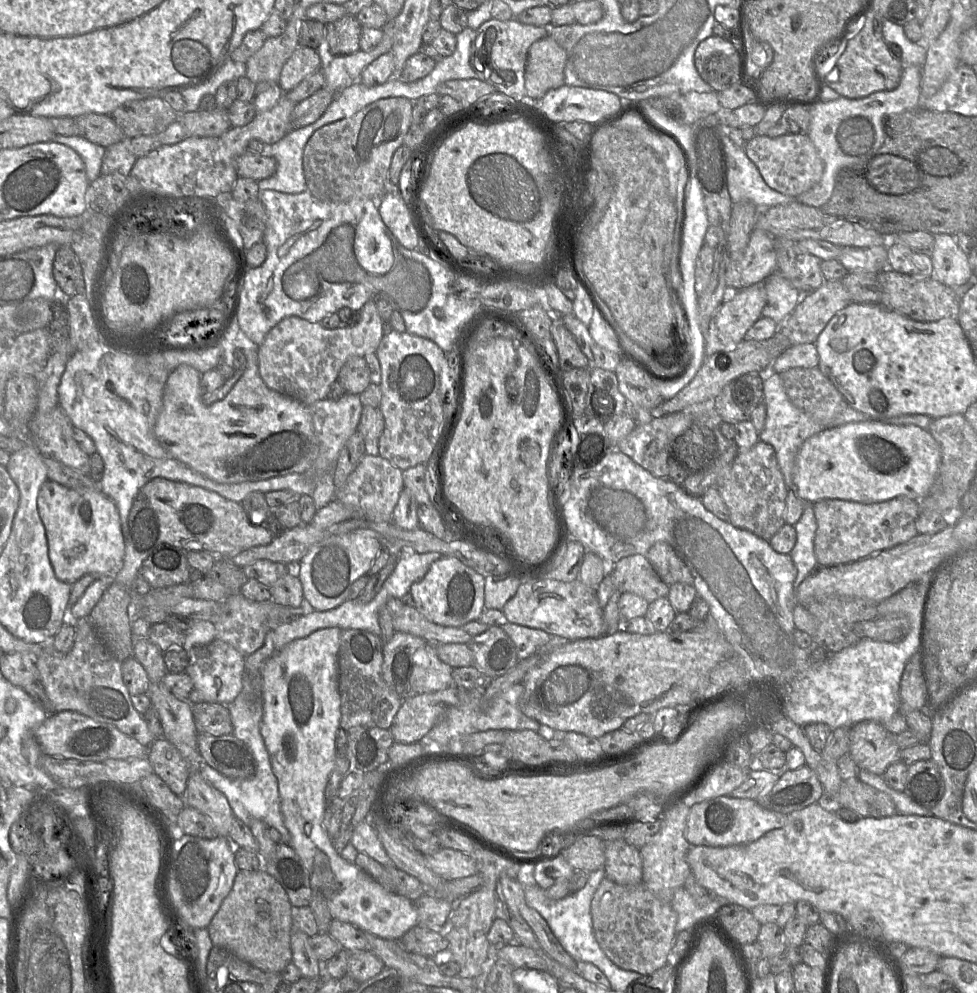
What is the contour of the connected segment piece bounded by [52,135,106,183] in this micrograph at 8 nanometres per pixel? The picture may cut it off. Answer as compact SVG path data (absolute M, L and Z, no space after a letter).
M56 135L52 139L75 150L82 158L89 183L101 175L102 160L105 154L105 147L90 142L81 136Z

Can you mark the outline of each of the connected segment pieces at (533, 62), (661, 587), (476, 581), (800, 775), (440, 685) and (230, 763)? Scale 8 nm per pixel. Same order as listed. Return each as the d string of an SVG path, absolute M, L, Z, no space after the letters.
M552 37L534 42L529 48L525 67L526 95L542 98L549 90L564 83L566 51Z
M643 555L622 558L611 568L613 583L621 593L633 593L648 603L667 597L669 586L657 575Z
M442 556L433 562L422 580L414 583L410 588L410 594L414 601L414 607L428 621L446 627L461 628L470 621L476 621L484 610L484 589L485 578L464 565L457 558L452 556Z
M806 764L796 770L784 769L770 791L756 802L763 808L788 815L824 800L824 790L817 774Z
M426 642L413 656L410 686L414 694L437 692L453 685L453 668L439 659L436 645Z
M197 733L197 748L203 761L232 779L249 779L256 772L256 763L249 747L233 734L211 736Z

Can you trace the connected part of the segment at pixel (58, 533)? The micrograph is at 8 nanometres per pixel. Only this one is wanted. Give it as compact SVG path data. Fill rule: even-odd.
M48 479L39 490L37 505L58 580L72 585L86 574L97 578L116 576L124 563L124 536L115 503L99 487L75 491Z

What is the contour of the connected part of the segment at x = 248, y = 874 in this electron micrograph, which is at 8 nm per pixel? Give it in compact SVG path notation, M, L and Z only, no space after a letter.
M264 869L238 871L230 893L223 899L207 927L214 946L228 950L256 968L273 973L281 973L292 962L291 934L293 928L293 906L288 895L278 881Z

